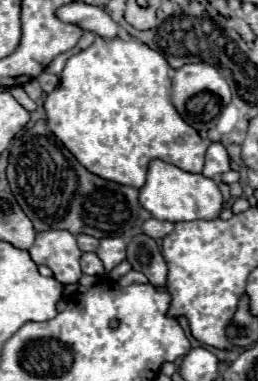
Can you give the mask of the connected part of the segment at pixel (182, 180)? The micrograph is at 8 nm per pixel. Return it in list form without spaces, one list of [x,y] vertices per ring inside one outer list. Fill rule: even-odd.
[[[151,160],[147,170],[147,182],[139,190],[139,202],[145,210],[149,210],[159,220],[169,222],[189,222],[189,220],[213,220],[221,212],[221,192],[213,178],[205,178],[203,174],[185,172],[173,164],[163,160]]]

